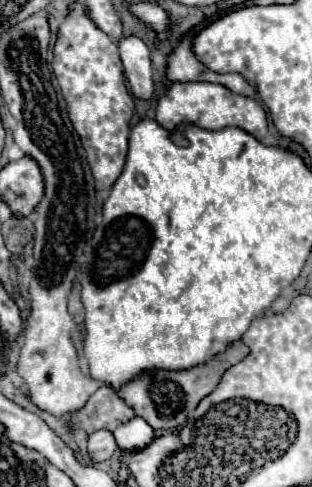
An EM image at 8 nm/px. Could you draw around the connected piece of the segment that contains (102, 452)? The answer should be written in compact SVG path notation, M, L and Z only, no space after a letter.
M96 430L88 436L88 456L94 462L108 460L116 448L118 446L116 446L116 440L110 430Z

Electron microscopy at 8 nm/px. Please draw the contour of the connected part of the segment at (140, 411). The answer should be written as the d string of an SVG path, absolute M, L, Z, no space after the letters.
M236 342L236 344L232 344L232 348L228 352L220 354L210 364L196 366L192 370L178 370L178 372L154 370L154 372L144 372L140 378L128 382L118 392L118 396L136 412L136 416L144 418L156 432L158 430L168 430L168 428L180 428L180 426L186 424L186 420L190 418L192 410L196 410L200 400L204 396L208 396L218 386L222 374L230 366L238 364L246 354L248 354L248 346L244 342Z

